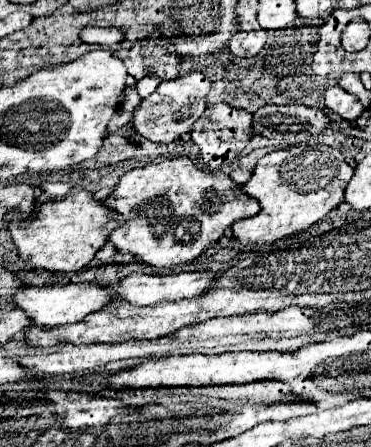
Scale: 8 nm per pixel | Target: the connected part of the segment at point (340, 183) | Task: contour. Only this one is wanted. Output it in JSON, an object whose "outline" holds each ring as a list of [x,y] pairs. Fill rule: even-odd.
{"outline":[[[279,149],[279,151],[267,153],[265,157],[259,159],[251,181],[247,185],[243,185],[243,191],[261,203],[261,211],[259,211],[259,215],[255,215],[251,219],[243,219],[231,227],[235,239],[241,245],[273,243],[287,235],[305,231],[313,223],[321,221],[339,203],[343,203],[343,191],[355,173],[355,169],[349,167],[349,163],[343,159],[343,155],[335,155],[335,171],[339,171],[339,175],[335,175],[335,179],[331,179],[331,183],[327,183],[327,187],[319,187],[319,191],[295,191],[295,187],[291,187],[291,183],[287,183],[287,179],[283,179],[283,163],[287,163],[287,159],[291,159],[291,155],[295,155],[295,151]]]}

